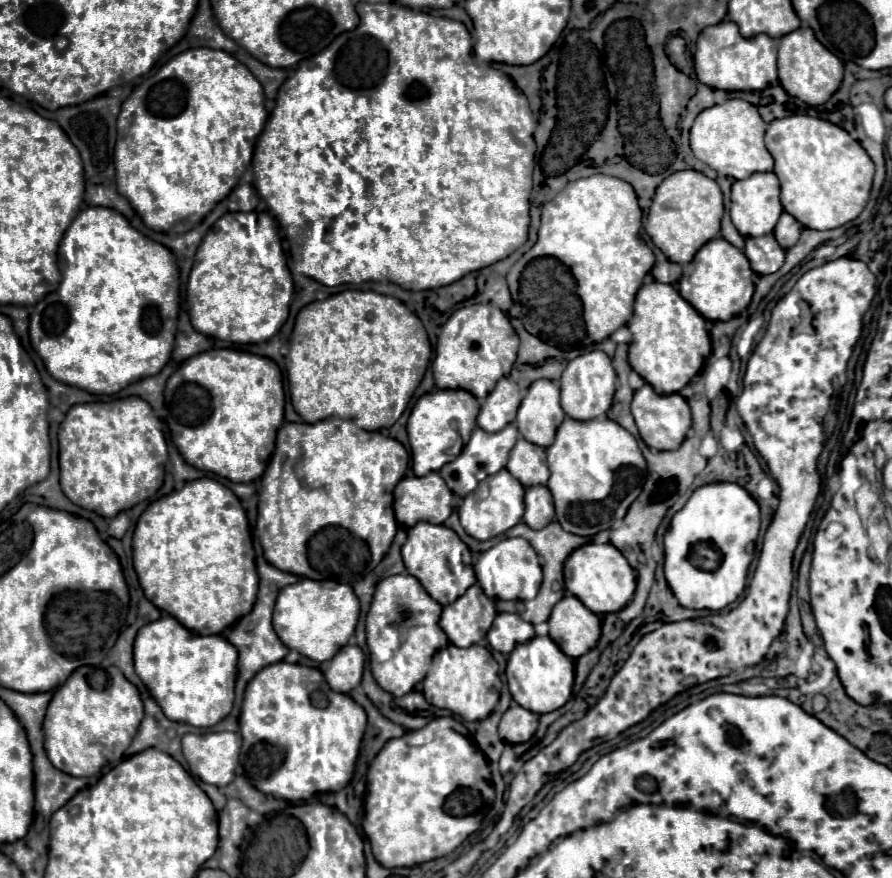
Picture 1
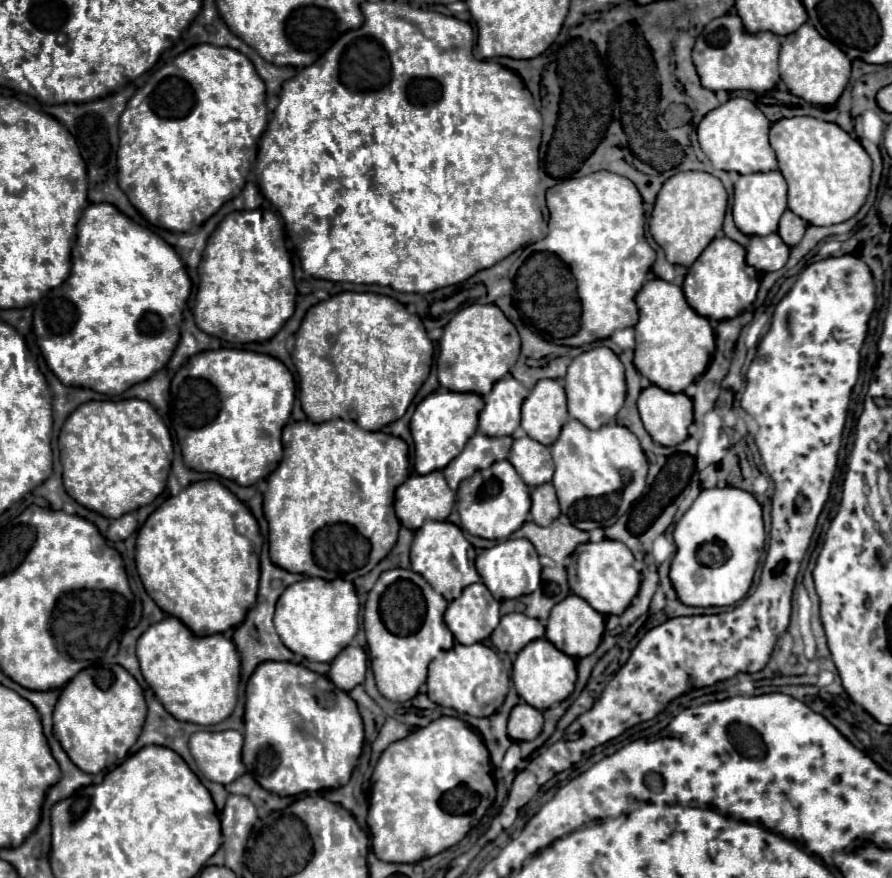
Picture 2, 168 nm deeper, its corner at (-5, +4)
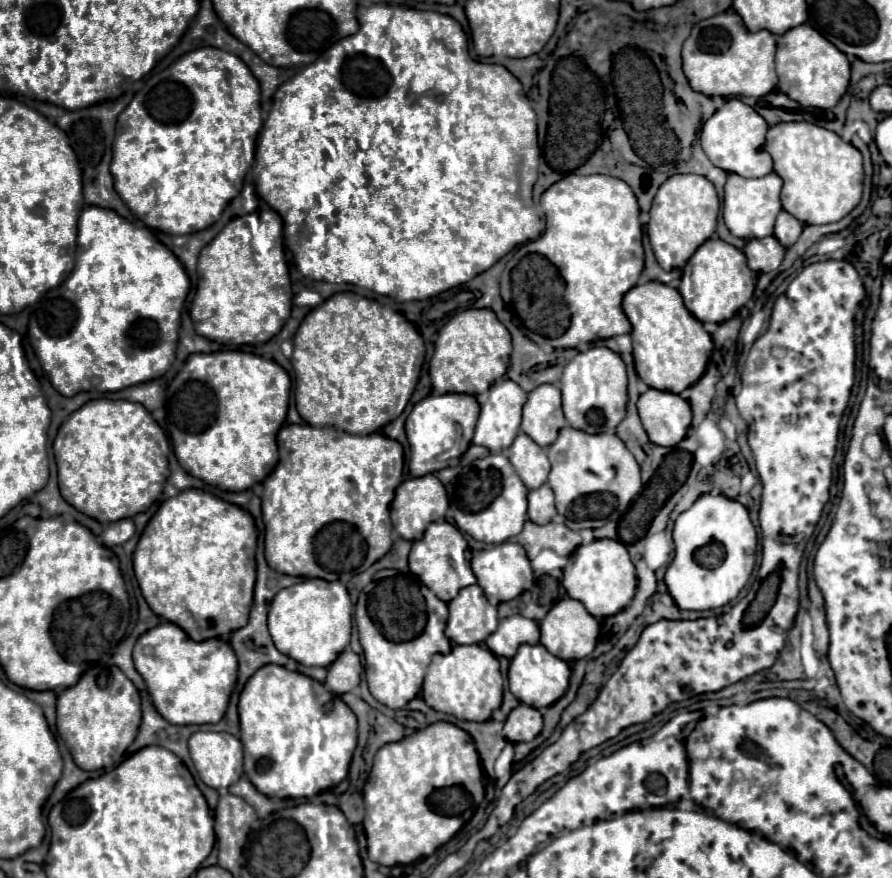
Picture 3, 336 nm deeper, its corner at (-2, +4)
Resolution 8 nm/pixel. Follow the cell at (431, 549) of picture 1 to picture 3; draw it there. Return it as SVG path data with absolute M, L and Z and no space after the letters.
M434 522L428 526L418 542L412 542L410 572L416 574L440 600L450 602L462 588L476 584L470 565L471 550L462 532L448 522Z

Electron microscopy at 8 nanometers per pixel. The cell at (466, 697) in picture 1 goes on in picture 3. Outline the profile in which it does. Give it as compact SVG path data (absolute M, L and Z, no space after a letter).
M454 646L450 654L436 654L426 670L424 702L444 714L470 722L486 722L502 704L502 674L498 658L482 646Z

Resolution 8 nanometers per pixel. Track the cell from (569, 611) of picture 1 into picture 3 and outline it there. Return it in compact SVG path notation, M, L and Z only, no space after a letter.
M564 598L550 608L546 618L540 622L540 630L542 630L540 644L546 646L546 650L550 650L550 654L554 654L566 662L572 662L572 660L586 658L594 650L596 640L598 640L598 632L600 632L600 624L596 622L594 616L590 616L586 612L582 602L572 600L572 598Z

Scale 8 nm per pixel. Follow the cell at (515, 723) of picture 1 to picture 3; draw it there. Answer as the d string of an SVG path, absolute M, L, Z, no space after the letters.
M516 706L506 724L504 724L504 738L510 742L530 742L542 730L542 714L532 706Z

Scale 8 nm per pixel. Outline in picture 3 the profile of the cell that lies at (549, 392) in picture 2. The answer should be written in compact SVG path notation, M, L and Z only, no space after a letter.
M542 384L528 394L522 416L522 430L542 448L548 448L560 428L568 426L562 414L560 388L554 384Z

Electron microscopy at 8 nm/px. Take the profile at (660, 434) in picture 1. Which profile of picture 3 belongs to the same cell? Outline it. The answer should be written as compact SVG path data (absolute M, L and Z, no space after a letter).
M650 388L638 400L638 412L650 442L658 446L676 446L692 422L690 404L678 394Z

